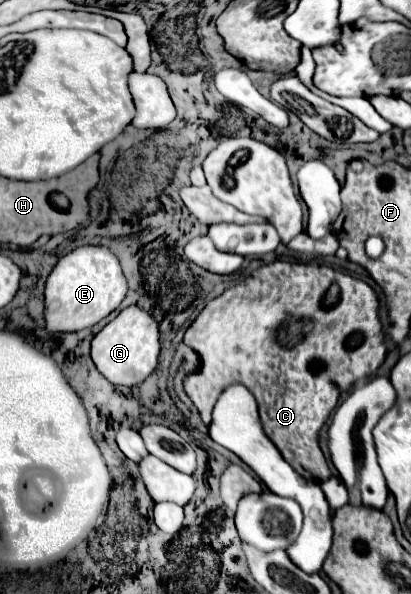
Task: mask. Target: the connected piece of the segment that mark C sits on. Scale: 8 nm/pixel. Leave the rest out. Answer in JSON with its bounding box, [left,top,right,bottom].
[184,261,386,483]

